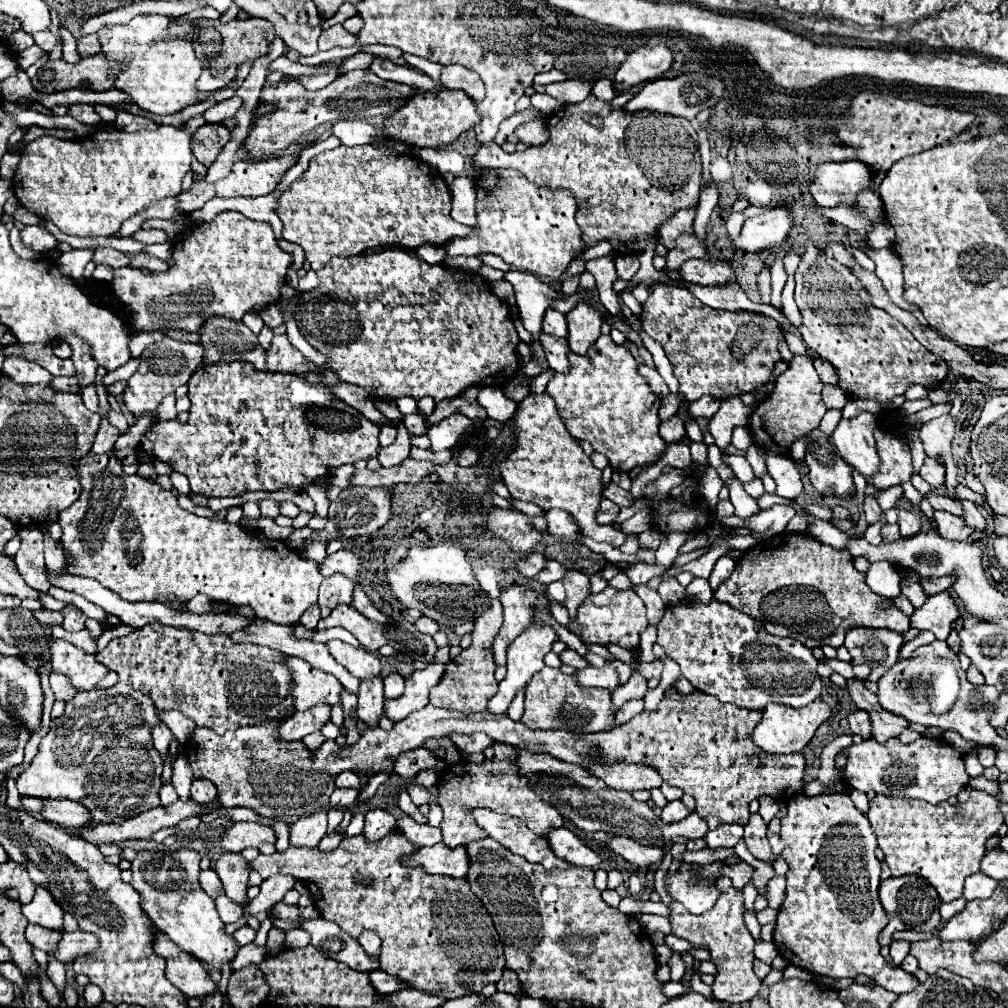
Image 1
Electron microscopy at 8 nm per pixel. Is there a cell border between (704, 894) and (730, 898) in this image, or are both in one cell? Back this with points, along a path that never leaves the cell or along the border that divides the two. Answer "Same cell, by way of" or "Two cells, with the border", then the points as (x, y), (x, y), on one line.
Two cells, with the border (673, 901), (682, 904), (693, 915), (700, 915), (710, 911), (716, 905), (721, 894), (720, 889), (717, 887), (719, 876)

